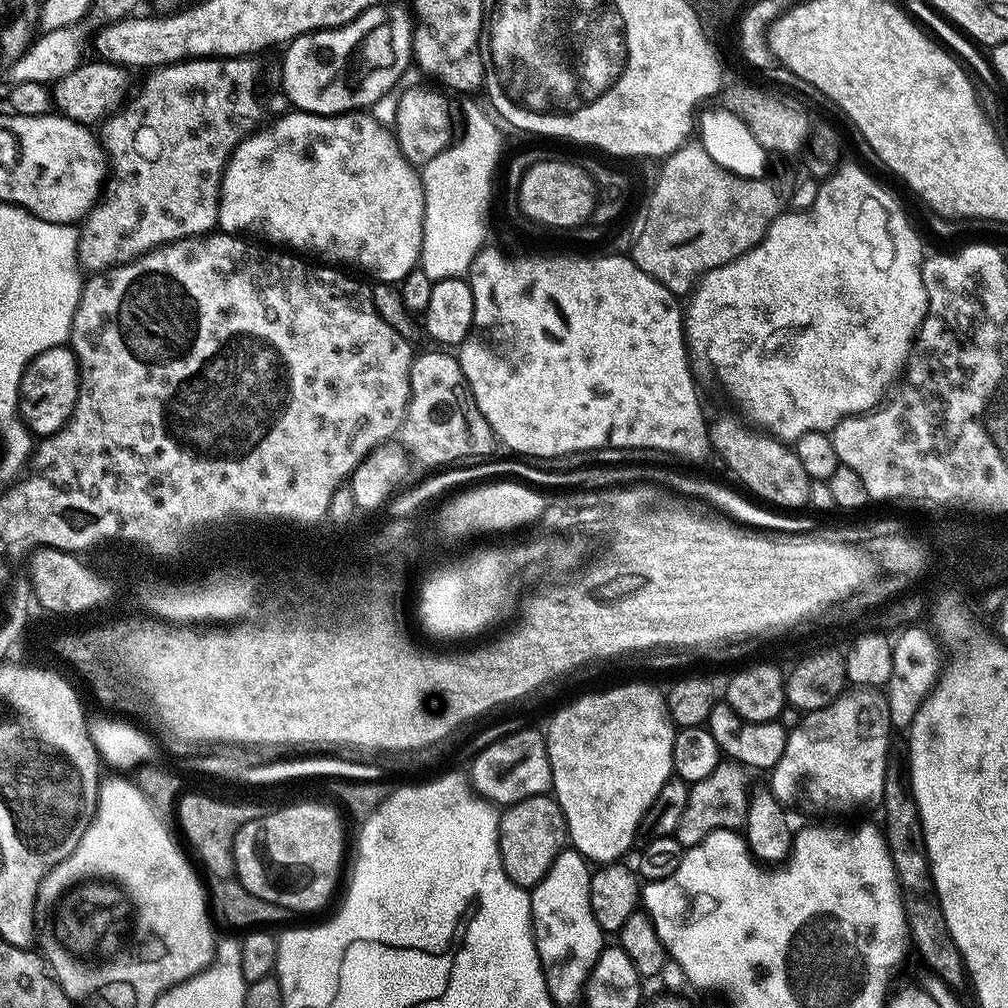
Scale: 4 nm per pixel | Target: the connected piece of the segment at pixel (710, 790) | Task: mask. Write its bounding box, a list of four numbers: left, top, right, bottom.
[675,762,750,850]

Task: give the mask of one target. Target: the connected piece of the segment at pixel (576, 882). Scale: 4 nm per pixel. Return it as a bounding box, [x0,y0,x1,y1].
[530,846,606,1006]

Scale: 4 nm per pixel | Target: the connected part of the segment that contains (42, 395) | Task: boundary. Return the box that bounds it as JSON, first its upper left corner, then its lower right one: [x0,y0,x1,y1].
[20,347,80,437]

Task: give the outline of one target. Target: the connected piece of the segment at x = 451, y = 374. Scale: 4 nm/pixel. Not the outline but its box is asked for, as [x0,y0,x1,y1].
[398,350,498,469]

